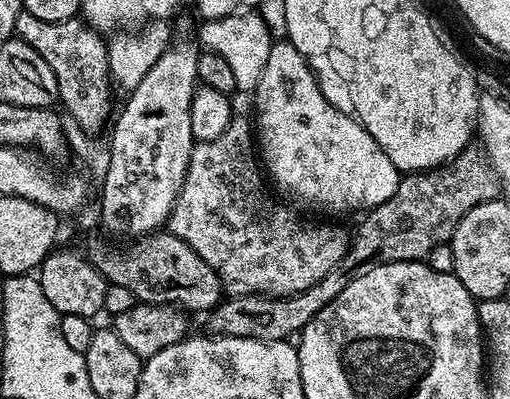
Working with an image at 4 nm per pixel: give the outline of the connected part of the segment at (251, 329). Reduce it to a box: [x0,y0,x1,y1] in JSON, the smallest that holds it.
[217,271,343,340]

